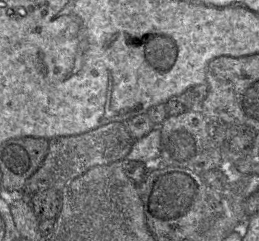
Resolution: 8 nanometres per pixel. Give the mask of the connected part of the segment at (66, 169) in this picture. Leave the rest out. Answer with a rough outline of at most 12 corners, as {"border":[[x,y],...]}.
{"border":[[123,122],[49,140],[21,193],[62,191],[93,167],[125,160]]}

